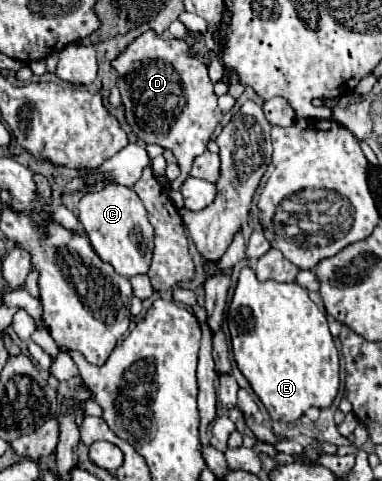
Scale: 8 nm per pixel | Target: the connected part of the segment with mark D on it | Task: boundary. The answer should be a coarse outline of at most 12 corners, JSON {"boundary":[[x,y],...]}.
{"boundary":[[153,30],[113,60],[133,134],[181,190],[223,118],[189,40]]}

